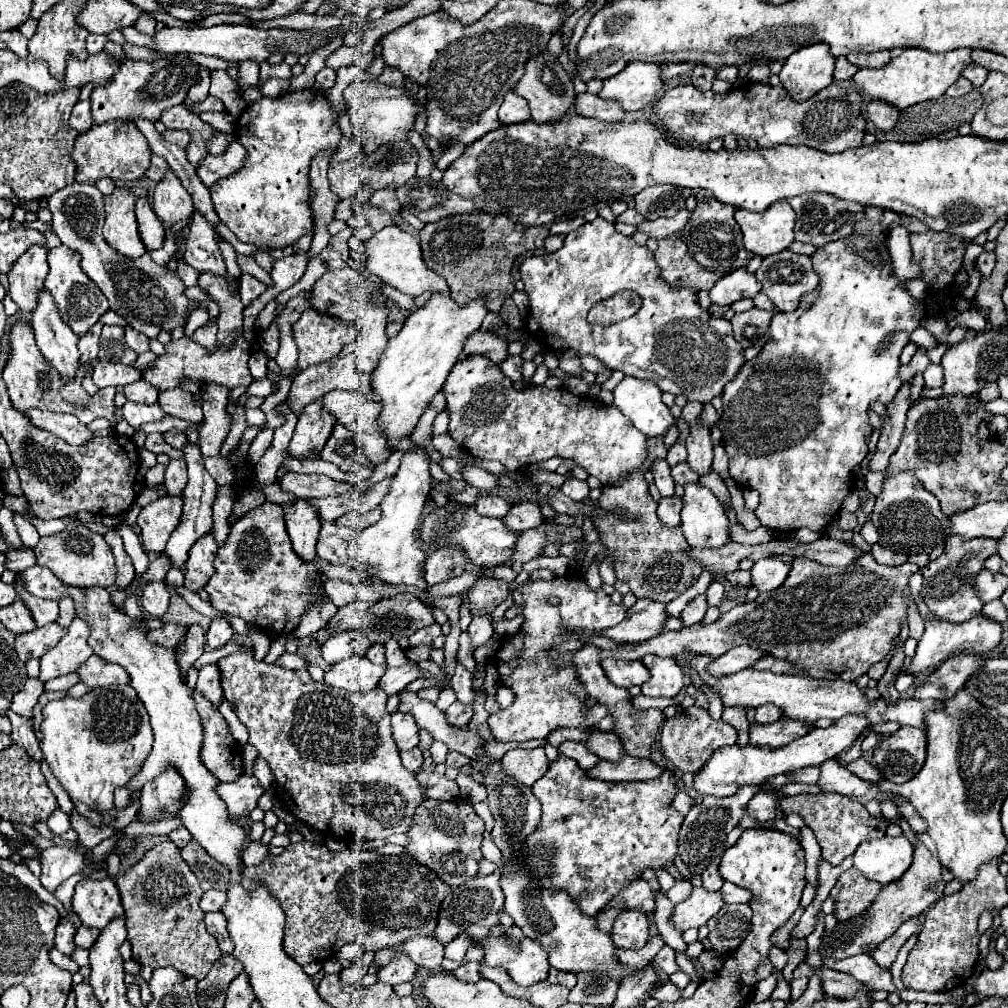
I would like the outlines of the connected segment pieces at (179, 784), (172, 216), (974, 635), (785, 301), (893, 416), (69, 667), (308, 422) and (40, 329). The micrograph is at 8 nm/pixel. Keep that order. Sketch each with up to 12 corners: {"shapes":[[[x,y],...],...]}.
{"shapes":[[[176,768],[142,786],[142,818],[176,816],[184,780]],[[174,170],[152,194],[164,226],[192,216],[192,198]],[[988,616],[962,624],[924,620],[908,668],[918,676],[948,656],[992,652],[1002,624]],[[766,256],[756,278],[778,312],[818,286],[810,256]],[[904,384],[888,404],[884,430],[870,470],[886,470],[896,452],[906,412],[910,384]],[[88,624],[68,634],[40,658],[40,680],[76,672],[94,652]],[[310,402],[298,416],[290,454],[322,450],[336,418],[322,402]],[[48,290],[32,328],[42,356],[64,384],[80,368],[78,336],[62,322]]]}

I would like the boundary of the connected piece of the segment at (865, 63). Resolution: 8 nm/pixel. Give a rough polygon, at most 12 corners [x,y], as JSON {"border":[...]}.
{"border":[[890,52],[848,54],[858,68],[880,68],[890,62]]}

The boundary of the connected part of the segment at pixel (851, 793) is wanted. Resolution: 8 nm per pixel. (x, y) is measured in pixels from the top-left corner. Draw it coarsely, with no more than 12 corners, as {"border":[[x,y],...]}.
{"border":[[838,760],[822,762],[818,786],[860,804],[896,800]]}

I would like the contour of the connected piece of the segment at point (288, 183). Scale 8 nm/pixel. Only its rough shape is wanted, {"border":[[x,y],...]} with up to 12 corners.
{"border":[[320,90],[248,104],[210,188],[240,242],[312,230],[308,170],[342,134]]}

